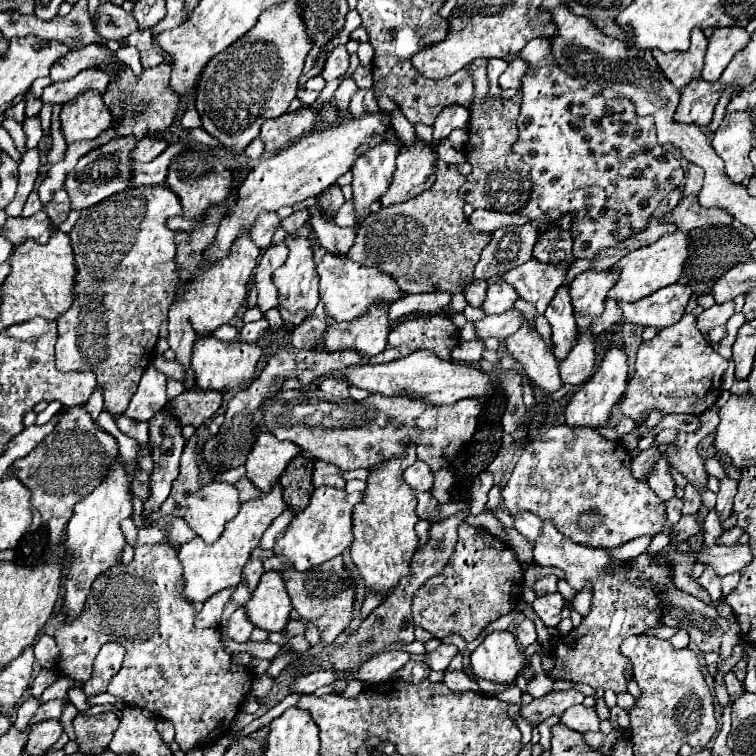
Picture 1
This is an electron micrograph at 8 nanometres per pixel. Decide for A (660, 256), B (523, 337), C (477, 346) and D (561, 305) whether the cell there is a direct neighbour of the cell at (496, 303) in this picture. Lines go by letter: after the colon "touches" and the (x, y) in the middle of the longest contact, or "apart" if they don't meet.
A: apart
B: apart
C: apart
D: apart

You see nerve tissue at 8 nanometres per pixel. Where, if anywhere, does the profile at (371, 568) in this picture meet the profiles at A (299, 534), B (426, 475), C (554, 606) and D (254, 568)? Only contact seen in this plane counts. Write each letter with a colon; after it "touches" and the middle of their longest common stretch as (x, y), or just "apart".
A: touches (351, 520)
B: touches (405, 480)
C: apart
D: apart

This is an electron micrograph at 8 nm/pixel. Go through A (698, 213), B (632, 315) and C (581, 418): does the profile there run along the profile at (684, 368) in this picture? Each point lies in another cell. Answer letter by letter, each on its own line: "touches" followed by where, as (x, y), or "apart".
A: apart
B: touches (674, 324)
C: touches (624, 390)

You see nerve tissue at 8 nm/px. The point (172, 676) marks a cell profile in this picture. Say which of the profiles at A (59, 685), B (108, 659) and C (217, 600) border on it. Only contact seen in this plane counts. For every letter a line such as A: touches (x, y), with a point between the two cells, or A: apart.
A: touches (66, 677)
B: touches (98, 654)
C: touches (203, 627)

